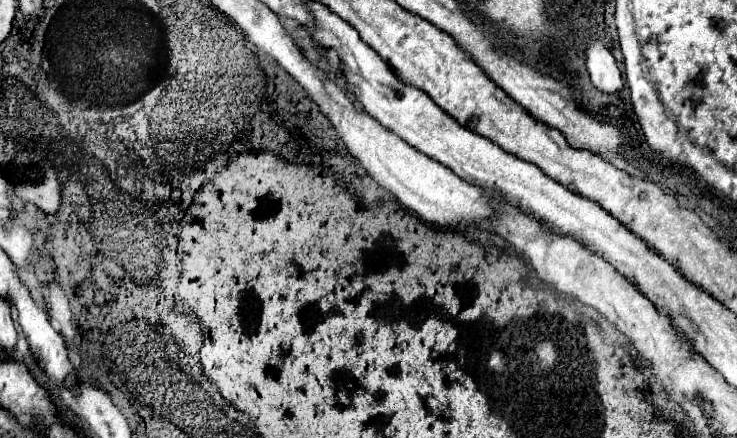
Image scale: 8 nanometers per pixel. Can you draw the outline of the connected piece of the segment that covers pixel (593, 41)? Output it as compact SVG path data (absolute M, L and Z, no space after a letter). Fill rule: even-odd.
M588 38L586 42L586 68L598 90L616 94L624 88L622 72L618 70L610 48L598 38Z

